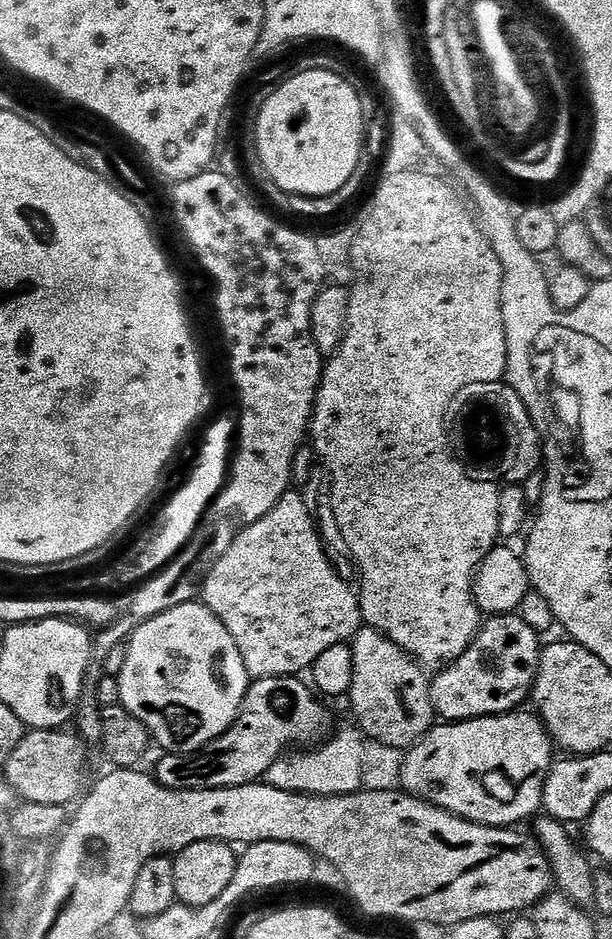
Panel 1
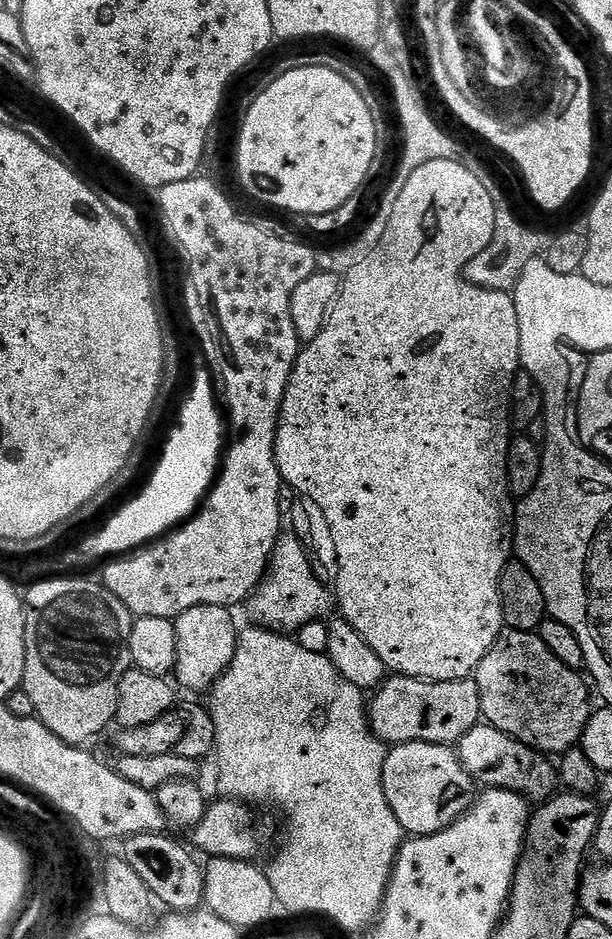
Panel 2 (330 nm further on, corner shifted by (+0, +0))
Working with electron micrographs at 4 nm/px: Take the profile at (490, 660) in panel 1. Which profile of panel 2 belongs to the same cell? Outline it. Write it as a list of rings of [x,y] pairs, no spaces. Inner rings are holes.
[[[389,675],[370,700],[368,719],[372,733],[385,744],[395,746],[411,740],[455,745],[475,724],[481,723],[480,691],[475,679],[415,680]]]

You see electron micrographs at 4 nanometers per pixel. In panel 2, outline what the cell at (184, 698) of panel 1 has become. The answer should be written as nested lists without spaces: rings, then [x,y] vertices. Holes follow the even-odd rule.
[[[194,606],[177,616],[176,627],[176,665],[174,676],[180,679],[181,689],[207,693],[212,685],[230,666],[236,653],[238,627],[233,613],[222,606]]]

